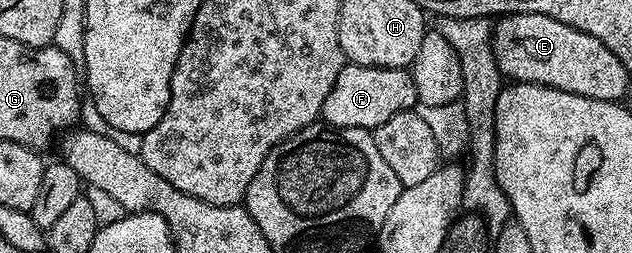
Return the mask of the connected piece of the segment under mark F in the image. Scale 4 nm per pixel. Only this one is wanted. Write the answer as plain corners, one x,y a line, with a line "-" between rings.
344,62
321,116
328,127
380,127
389,117
402,111
410,111
417,103
417,89
410,70
401,67
366,67
360,63

